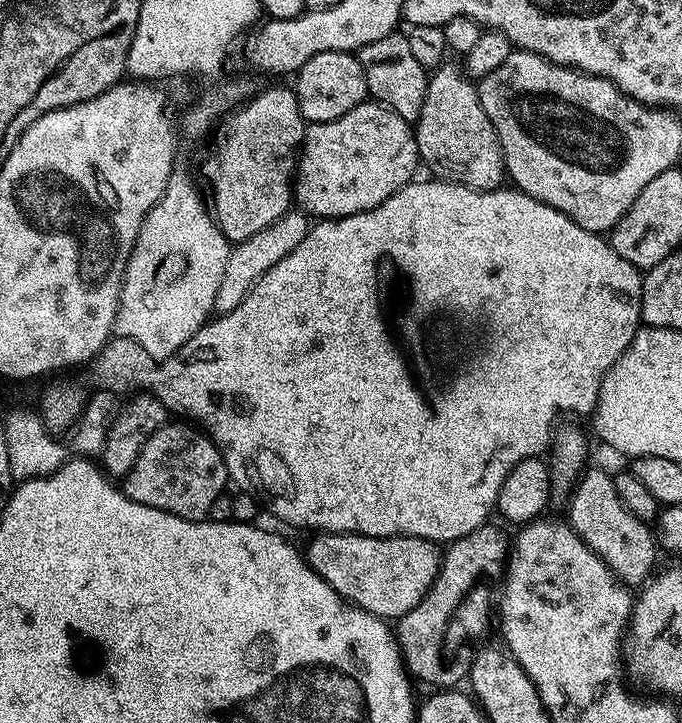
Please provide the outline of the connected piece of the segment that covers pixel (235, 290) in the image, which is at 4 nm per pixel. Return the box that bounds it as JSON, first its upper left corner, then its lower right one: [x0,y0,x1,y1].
[215,210,310,314]

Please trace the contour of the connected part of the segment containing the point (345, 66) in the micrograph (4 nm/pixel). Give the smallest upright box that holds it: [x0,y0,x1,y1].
[294,52,369,124]

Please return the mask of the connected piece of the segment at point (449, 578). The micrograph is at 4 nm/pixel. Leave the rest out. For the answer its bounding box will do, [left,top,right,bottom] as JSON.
[394,526,510,690]

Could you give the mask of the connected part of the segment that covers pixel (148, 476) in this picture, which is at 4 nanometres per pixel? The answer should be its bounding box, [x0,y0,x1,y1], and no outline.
[122,422,228,520]

